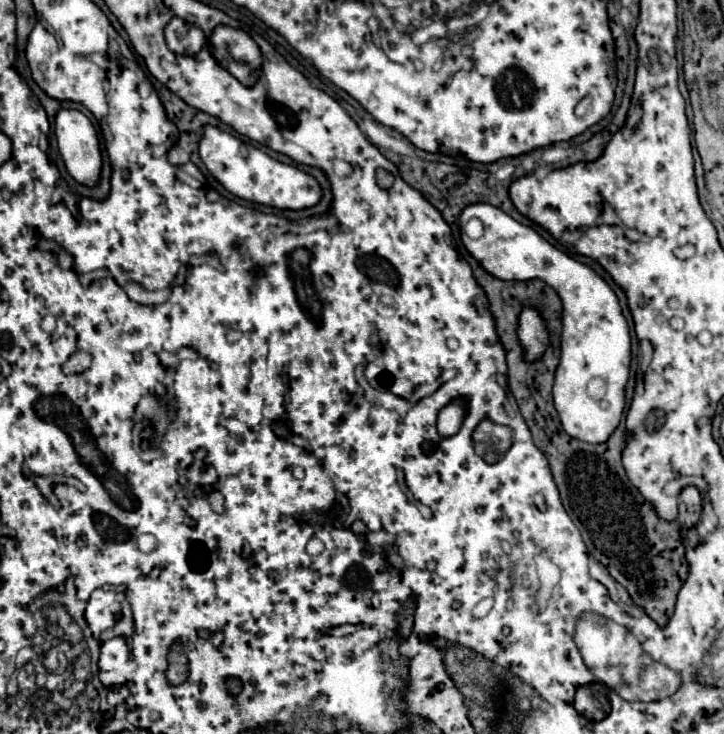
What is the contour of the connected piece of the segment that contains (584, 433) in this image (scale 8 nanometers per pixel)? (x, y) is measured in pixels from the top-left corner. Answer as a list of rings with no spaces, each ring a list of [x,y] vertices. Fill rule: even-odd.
[[[485,203],[469,205],[459,219],[459,227],[463,227],[471,217],[481,219],[485,225],[485,233],[479,239],[471,239],[461,231],[463,245],[467,251],[483,265],[483,269],[503,281],[527,281],[527,279],[541,279],[549,283],[563,301],[563,333],[561,333],[561,363],[555,373],[555,385],[553,385],[553,401],[555,409],[561,417],[563,429],[585,443],[607,443],[611,433],[619,427],[623,409],[625,409],[625,385],[629,381],[629,367],[631,367],[631,339],[629,339],[629,325],[623,317],[621,305],[609,283],[597,275],[589,265],[571,259],[565,251],[551,245],[547,239],[543,239],[535,229],[515,221],[501,209]],[[593,383],[605,385],[605,391],[591,389]]]

